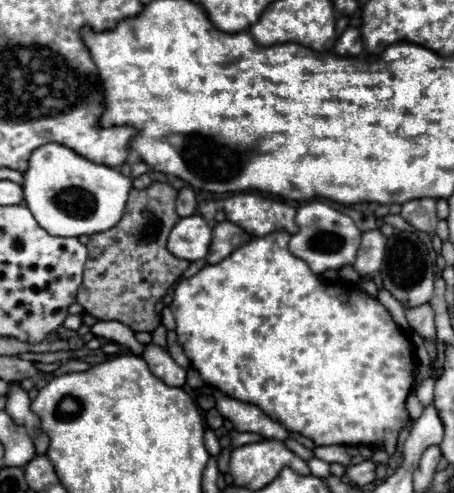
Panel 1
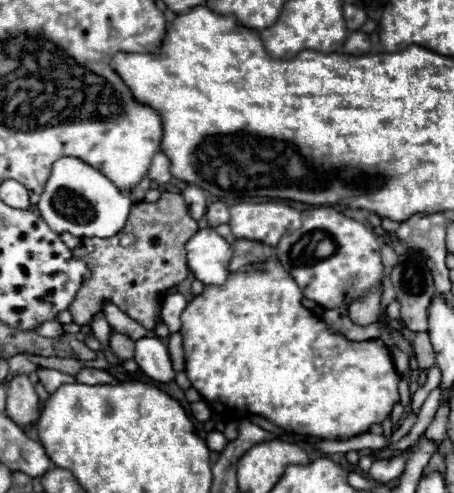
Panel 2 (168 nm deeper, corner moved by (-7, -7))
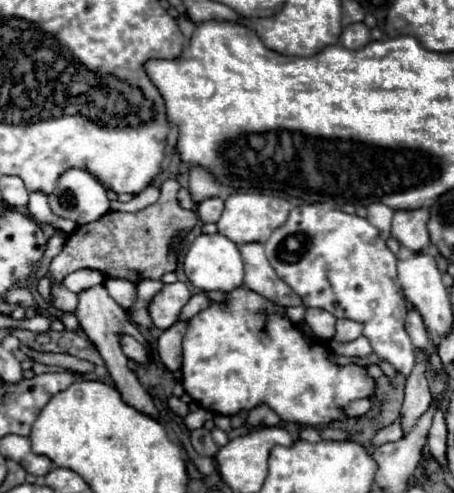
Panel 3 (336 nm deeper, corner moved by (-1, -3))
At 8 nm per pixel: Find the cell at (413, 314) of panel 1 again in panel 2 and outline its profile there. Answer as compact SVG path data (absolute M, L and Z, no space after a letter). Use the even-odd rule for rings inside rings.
M425 332L415 334L413 350L415 350L415 358L417 358L417 364L419 364L419 370L429 370L435 364L435 350L431 348L429 336Z

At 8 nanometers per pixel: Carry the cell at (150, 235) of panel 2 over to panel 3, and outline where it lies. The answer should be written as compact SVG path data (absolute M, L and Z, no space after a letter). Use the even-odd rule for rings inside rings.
M167 178L161 184L161 196L155 204L139 210L139 212L107 212L101 220L91 224L83 224L75 228L73 236L69 234L63 250L49 264L47 274L37 282L37 290L47 304L53 304L51 286L61 284L63 278L77 270L99 270L107 278L129 280L139 284L145 278L159 280L167 272L175 272L179 266L179 252L175 248L195 226L197 214L193 210L185 210L177 202L179 182Z

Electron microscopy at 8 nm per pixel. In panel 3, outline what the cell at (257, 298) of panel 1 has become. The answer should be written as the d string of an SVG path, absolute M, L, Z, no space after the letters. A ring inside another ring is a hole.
M241 286L241 288L235 288L233 292L227 292L225 300L223 302L209 302L209 306L205 310L201 310L199 314L195 314L191 320L189 320L189 328L185 332L185 340L183 340L183 366L181 366L181 372L183 372L183 388L185 392L197 400L205 410L213 412L213 414L223 414L223 416L233 416L241 410L253 410L257 404L267 404L273 412L279 414L279 418L283 422L295 422L295 424L301 424L301 426L313 426L313 428L323 428L323 426L329 426L331 422L337 422L337 420L347 420L347 414L345 414L345 408L359 400L359 398L371 398L375 396L375 390L377 390L377 382L375 378L369 376L367 368L365 366L357 366L357 364L337 364L337 362L331 362L331 350L325 342L321 340L311 340L303 334L303 330L293 324L289 318L287 318L287 312L283 306L279 306L277 302L253 292L251 288L247 286Z

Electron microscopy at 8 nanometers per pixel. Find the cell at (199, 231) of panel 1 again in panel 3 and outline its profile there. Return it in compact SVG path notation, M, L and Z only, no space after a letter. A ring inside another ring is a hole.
M221 234L197 236L185 252L183 268L185 268L189 282L199 290L231 292L233 288L243 284L243 262L241 262L239 248L237 248L237 244L233 244L229 238L225 238Z

